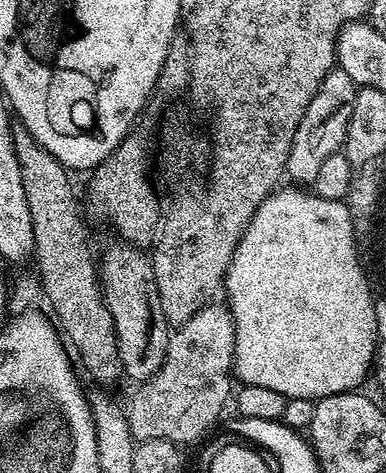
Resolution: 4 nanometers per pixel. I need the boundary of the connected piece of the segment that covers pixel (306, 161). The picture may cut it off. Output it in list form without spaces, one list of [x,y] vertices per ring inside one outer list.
[[[336,66],[329,74],[325,74],[317,94],[313,94],[313,102],[309,102],[301,118],[301,126],[297,126],[297,134],[293,134],[293,144],[289,150],[285,169],[288,177],[300,180],[295,181],[300,185],[307,184],[303,186],[314,185],[317,169],[325,162],[325,158],[342,149],[343,139],[347,136],[349,118],[353,114],[356,91],[357,85],[353,82],[353,78],[349,78],[349,74],[345,74],[343,68]]]

